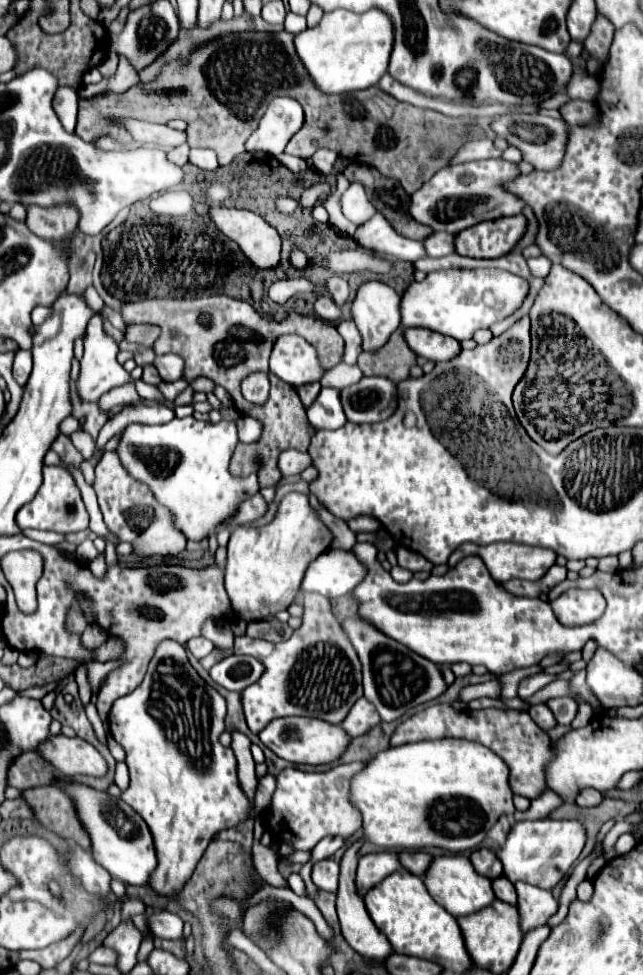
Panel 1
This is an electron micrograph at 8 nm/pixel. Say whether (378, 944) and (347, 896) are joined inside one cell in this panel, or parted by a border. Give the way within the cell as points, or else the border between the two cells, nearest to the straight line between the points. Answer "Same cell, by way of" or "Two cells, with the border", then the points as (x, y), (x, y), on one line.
Same cell, by way of (357, 920)

